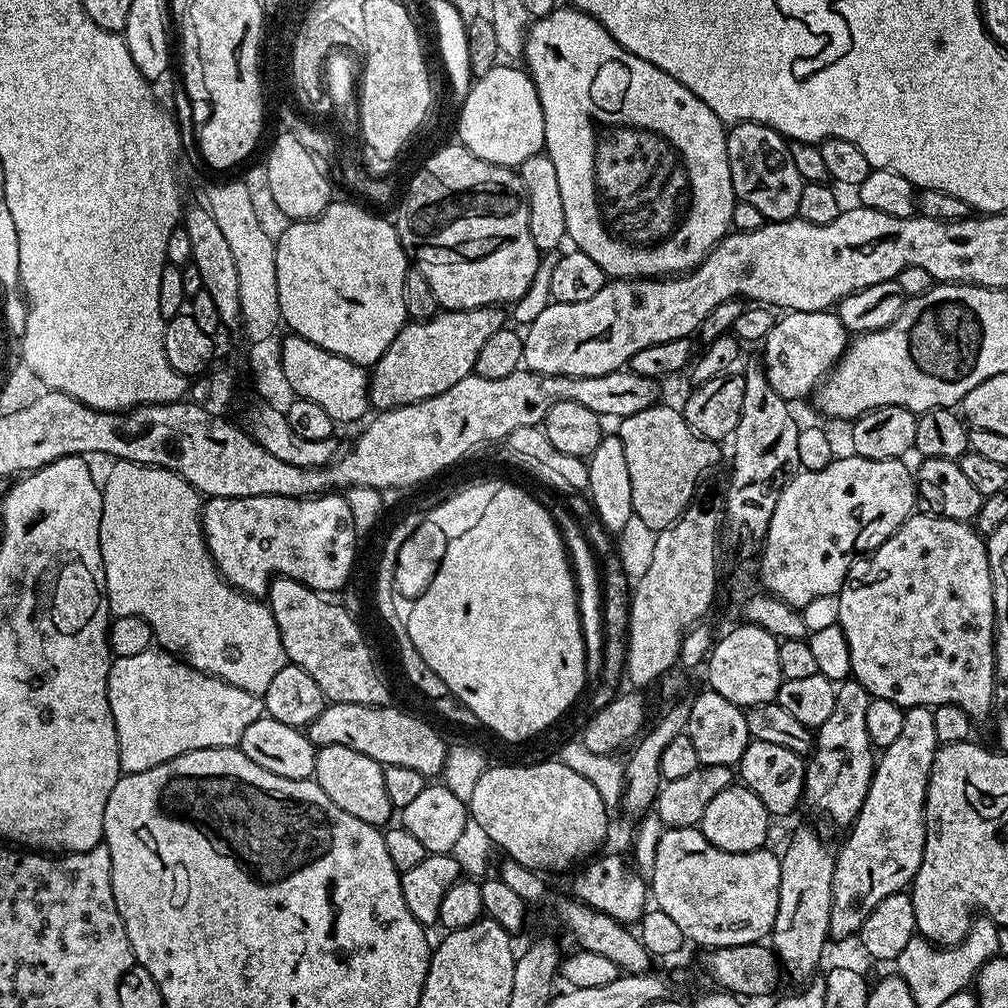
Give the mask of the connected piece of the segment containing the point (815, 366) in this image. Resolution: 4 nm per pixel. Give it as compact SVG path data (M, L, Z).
M785 311L762 342L762 367L770 386L778 390L782 399L795 402L803 396L811 397L815 393L821 381L835 368L849 343L850 334L842 326L835 311Z

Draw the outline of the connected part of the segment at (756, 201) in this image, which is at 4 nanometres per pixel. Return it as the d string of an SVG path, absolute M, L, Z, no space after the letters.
M751 122L731 125L727 129L726 135L728 138L726 154L730 162L730 182L734 186L737 201L750 202L750 206L755 206L768 222L797 219L798 201L802 198L802 190L806 182L802 178L802 174L798 174L798 166L794 166L789 141L773 128L767 128L765 124Z

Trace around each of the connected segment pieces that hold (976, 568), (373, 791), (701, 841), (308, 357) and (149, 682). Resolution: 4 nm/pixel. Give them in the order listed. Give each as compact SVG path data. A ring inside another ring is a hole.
M923 515L909 516L906 522L902 522L902 526L898 526L898 530L894 530L894 534L890 534L890 538L886 538L886 542L882 542L882 546L873 548L867 558L857 559L847 581L839 590L838 623L849 643L851 675L866 689L869 697L889 700L903 709L919 704L953 704L972 717L973 721L980 722L987 712L989 715L993 711L996 690L996 611L986 540L971 523L951 520L945 516Z
M326 746L317 751L314 779L326 790L326 798L330 798L334 806L342 806L346 814L354 814L354 818L362 818L362 822L384 826L394 815L390 794L386 794L384 770L385 765L366 754L358 754L358 750L350 750L350 746Z
M699 827L694 828L664 828L657 846L654 859L654 870L650 877L650 896L655 907L660 908L678 925L685 941L701 944L701 949L725 948L726 946L742 946L743 944L759 944L771 933L774 926L774 914L778 914L778 886L780 885L780 856L768 852L767 847L758 849L757 852L727 852L714 847L708 839L701 834Z
M295 334L285 335L280 344L283 373L296 398L318 402L318 406L322 406L337 425L363 421L369 415L370 376L361 365L322 350L322 346L314 346L314 342Z
M161 648L115 657L108 672L107 694L118 734L120 769L125 775L152 769L196 749L237 747L250 723L265 713L264 701L257 693L244 691L211 673L200 672Z

